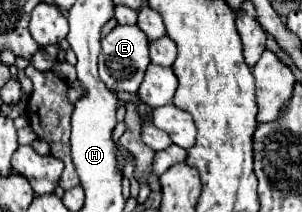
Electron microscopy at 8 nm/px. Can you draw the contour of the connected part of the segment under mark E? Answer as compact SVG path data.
M118 25L102 39L98 71L100 71L100 79L104 81L104 85L110 91L138 93L138 87L144 79L144 73L146 73L148 65L150 65L148 37L144 35L144 31L138 29L138 25Z

